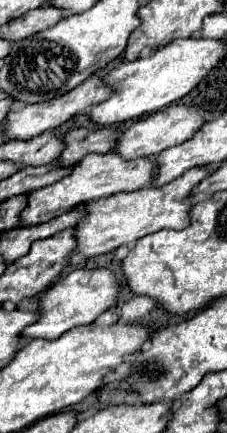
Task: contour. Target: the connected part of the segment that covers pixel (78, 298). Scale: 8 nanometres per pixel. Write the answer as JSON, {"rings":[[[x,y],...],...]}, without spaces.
{"rings":[[[106,268],[74,270],[72,274],[68,274],[64,278],[64,284],[62,284],[62,280],[58,280],[46,292],[42,292],[40,304],[38,304],[40,318],[34,324],[30,324],[28,328],[24,328],[24,332],[20,336],[56,340],[58,336],[62,336],[64,332],[76,328],[76,326],[92,324],[96,320],[96,316],[100,316],[104,310],[108,310],[116,302],[116,294],[118,294],[118,282],[110,270],[106,270]]]}

